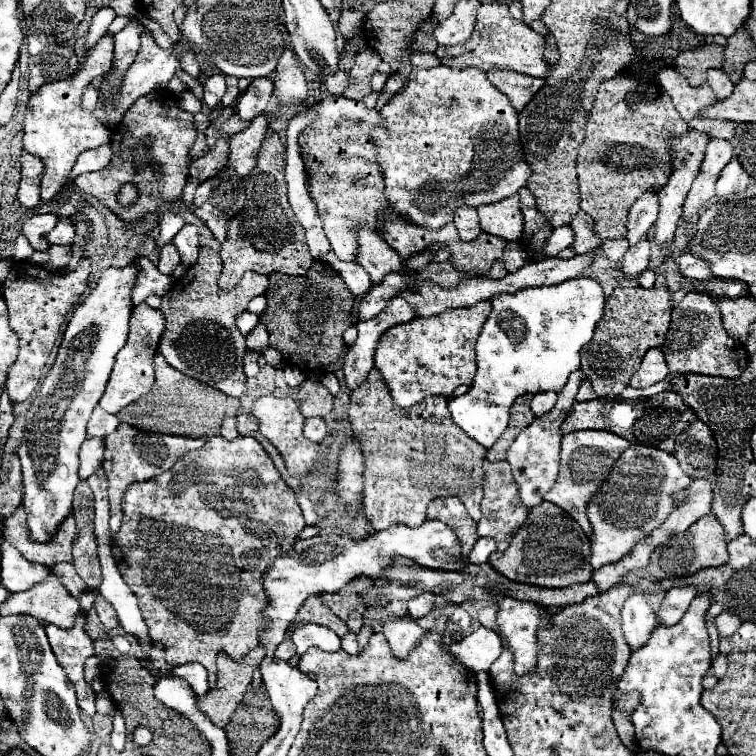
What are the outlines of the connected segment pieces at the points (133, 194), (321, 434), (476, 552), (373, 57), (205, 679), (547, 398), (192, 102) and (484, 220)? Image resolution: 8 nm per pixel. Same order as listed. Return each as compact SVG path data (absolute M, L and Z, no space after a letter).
M125 185L117 193L117 201L121 203L121 207L129 207L129 203L133 203L133 199L137 199L137 189L133 185Z
M321 417L305 421L305 437L311 441L323 441L327 437L327 423Z
M479 537L469 553L469 563L487 563L489 555L495 551L495 541L489 537Z
M367 49L357 55L357 61L351 69L351 85L345 91L347 99L361 101L365 95L371 93L371 77L379 71L379 63L381 57L373 49Z
M199 663L179 665L179 667L171 669L171 673L187 679L187 683L197 691L197 695L207 695L209 693L209 673Z
M549 391L549 393L537 393L531 401L531 411L535 417L541 417L545 413L549 413L553 409L553 403L557 401L557 393Z
M183 91L179 97L177 97L177 105L189 113L199 113L203 111L201 107L201 101L191 93L191 91Z
M519 195L505 197L497 203L477 207L481 229L485 233L517 241L523 233L523 215L519 209Z

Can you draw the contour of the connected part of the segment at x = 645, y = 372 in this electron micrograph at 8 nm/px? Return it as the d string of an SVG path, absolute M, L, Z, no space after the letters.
M649 349L641 361L641 367L637 373L631 377L629 385L643 389L649 385L655 385L667 377L667 363L661 353L661 349Z

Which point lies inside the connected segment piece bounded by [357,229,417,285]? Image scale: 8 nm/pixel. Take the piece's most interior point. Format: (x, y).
(376, 257)

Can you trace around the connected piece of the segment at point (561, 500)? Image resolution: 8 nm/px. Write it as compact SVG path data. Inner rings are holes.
M573 431L573 433L563 435L561 471L559 471L559 477L557 477L553 489L547 491L545 499L559 505L561 509L565 509L581 525L581 529L585 531L585 535L589 535L589 539L593 539L593 529L591 529L589 517L585 515L587 503L599 491L603 481L607 479L615 459L621 457L621 453L629 447L631 447L631 443L627 439L621 439L619 435L613 435L609 431Z

